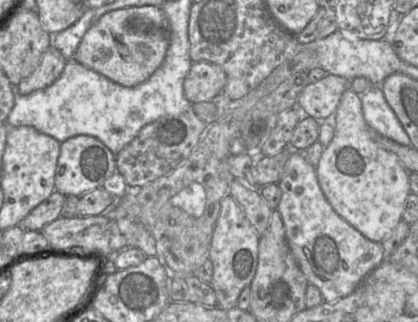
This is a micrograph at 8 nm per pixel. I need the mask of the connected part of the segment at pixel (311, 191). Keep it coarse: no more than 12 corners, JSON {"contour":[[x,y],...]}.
{"contour":[[291,151],[277,184],[289,248],[324,302],[387,258]]}

